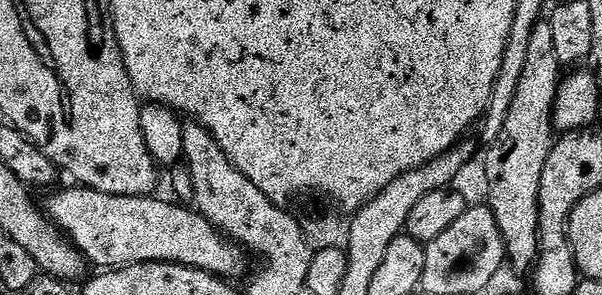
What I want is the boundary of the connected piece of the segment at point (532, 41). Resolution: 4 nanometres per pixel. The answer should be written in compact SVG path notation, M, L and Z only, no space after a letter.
M543 19L536 23L536 27L532 27L532 35L528 38L528 57L524 62L524 71L520 75L520 87L516 87L516 95L512 99L512 107L508 107L508 119L504 119L504 127L500 127L500 135L496 135L494 141L489 142L486 153L486 197L492 215L496 219L496 223L500 227L500 235L502 241L506 245L506 261L518 273L529 274L534 268L534 263L538 259L538 195L540 193L540 175L544 175L544 163L550 154L550 146L552 144L552 118L554 116L554 99L558 94L558 86L564 76L564 66L558 60L556 55L556 38L552 36L552 27L549 20Z

